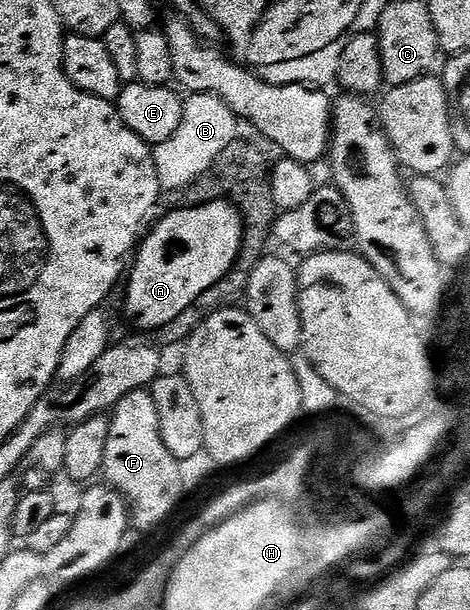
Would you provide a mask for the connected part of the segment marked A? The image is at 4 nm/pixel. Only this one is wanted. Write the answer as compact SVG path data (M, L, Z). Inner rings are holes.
M224 198L201 204L197 208L170 210L168 214L158 221L157 228L150 235L148 232L144 236L132 260L133 272L130 275L128 272L127 275L129 288L125 291L125 311L141 331L157 331L168 323L176 324L179 313L190 310L197 299L207 293L207 289L216 285L233 268L237 255L241 252L241 238L245 236L245 225L240 210Z

